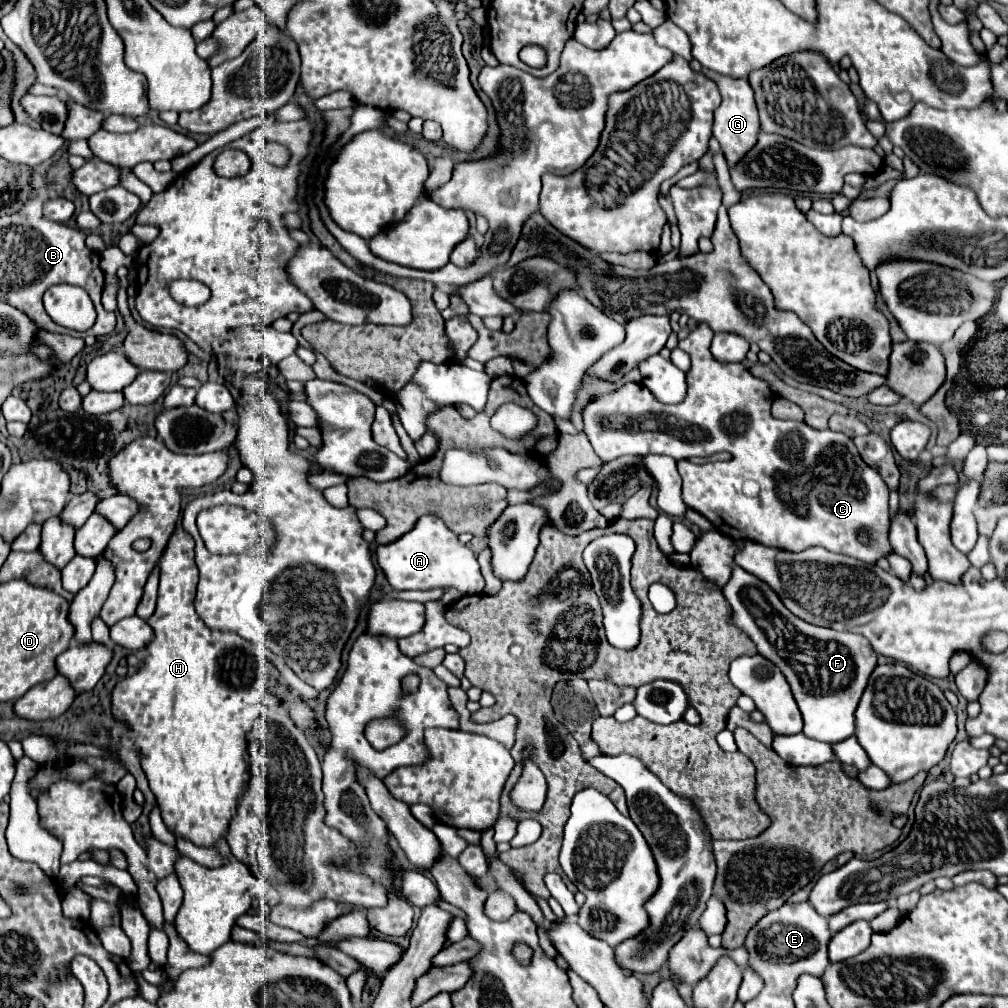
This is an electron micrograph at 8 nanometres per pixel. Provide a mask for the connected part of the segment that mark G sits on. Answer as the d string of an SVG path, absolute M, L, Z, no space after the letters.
M703 68L702 72L718 84L718 90L722 96L722 102L714 112L714 138L720 142L720 148L724 150L728 166L732 166L756 144L756 138L758 138L760 122L758 122L754 92L748 78L728 78L707 68Z

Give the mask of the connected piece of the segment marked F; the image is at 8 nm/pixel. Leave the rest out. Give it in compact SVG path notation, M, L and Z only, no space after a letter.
M734 566L732 580L722 594L734 610L734 624L752 638L758 654L784 672L792 696L804 716L804 734L830 744L850 738L854 734L854 710L878 658L870 642L858 634L820 628L800 620L784 608L768 584L740 566Z

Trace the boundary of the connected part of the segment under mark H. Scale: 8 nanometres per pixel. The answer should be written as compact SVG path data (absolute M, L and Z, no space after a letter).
M178 526L160 558L158 604L148 618L148 626L154 630L154 636L146 646L148 654L132 676L126 676L116 684L112 692L112 712L116 718L130 724L136 734L140 762L168 830L176 838L190 840L200 848L216 848L218 840L226 838L232 816L236 816L236 800L240 800L242 790L248 786L248 752L244 748L244 736L248 734L248 728L260 720L264 708L280 706L278 696L258 688L258 678L270 678L276 684L284 682L280 670L268 662L262 652L258 660L254 642L248 642L234 632L212 630L200 620L194 610L196 582L198 568L194 562L194 540Z

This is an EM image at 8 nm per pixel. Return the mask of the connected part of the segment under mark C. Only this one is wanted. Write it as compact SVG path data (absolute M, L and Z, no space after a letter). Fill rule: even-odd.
M698 324L688 338L678 346L688 352L692 366L686 374L688 394L680 404L660 404L648 388L642 384L624 384L622 390L598 396L584 410L584 434L594 446L594 452L602 462L616 460L626 454L666 454L678 462L682 476L684 502L706 516L714 527L732 540L754 540L764 546L784 548L788 552L800 552L810 546L822 546L826 550L848 554L862 562L876 562L892 552L888 542L888 488L882 476L870 468L854 450L852 438L842 432L814 430L806 422L776 420L770 414L772 386L756 378L744 362L722 364L710 352L714 332L708 324ZM716 452L730 452L734 458L728 462L692 464L684 458L712 456ZM860 532L868 532L868 542L862 542Z

